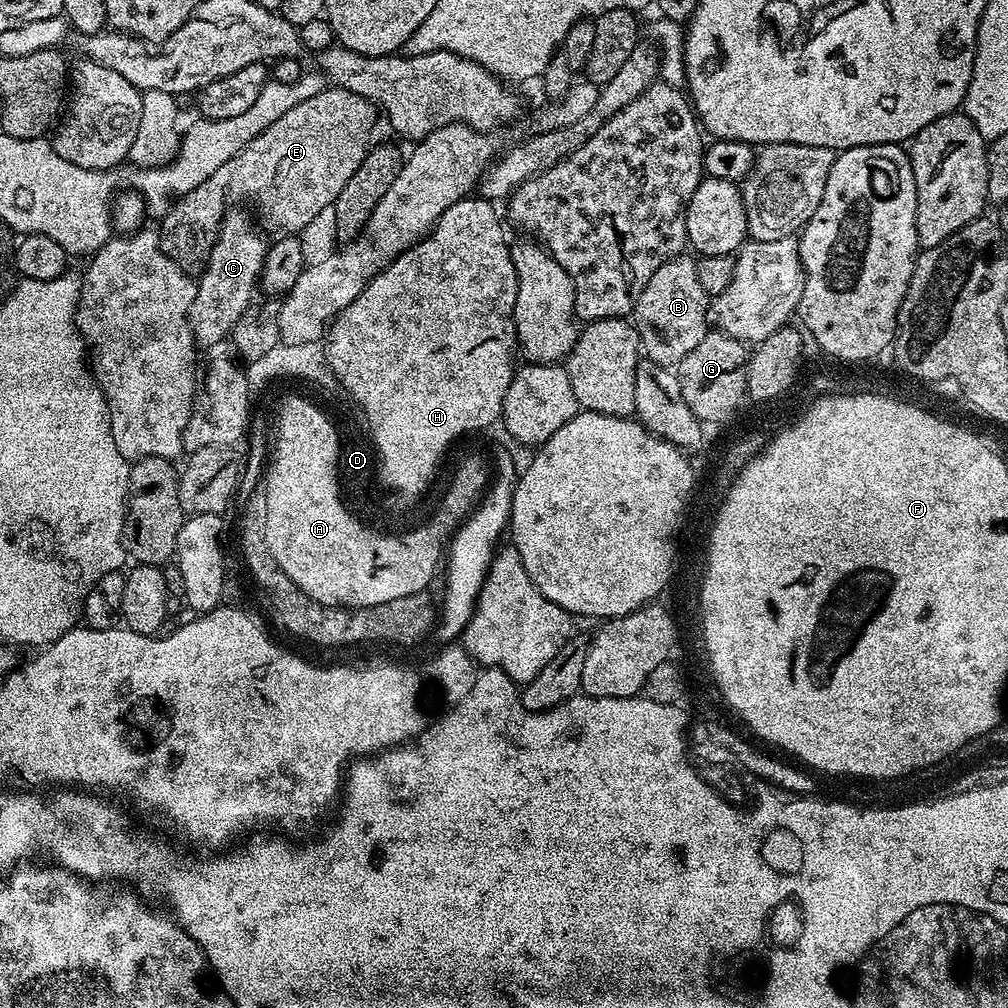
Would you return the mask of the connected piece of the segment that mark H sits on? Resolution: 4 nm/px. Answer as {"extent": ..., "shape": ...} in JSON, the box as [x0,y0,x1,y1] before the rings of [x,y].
{"extent":[326,198,518,501],"shape":[[[465,198],[454,202],[450,210],[446,210],[438,218],[431,232],[424,239],[407,248],[401,256],[391,260],[384,269],[376,275],[369,284],[342,310],[336,315],[335,320],[328,325],[326,343],[329,345],[331,363],[327,367],[329,373],[336,375],[335,383],[346,391],[355,393],[360,403],[368,409],[368,416],[376,432],[376,439],[379,440],[381,452],[384,452],[384,480],[400,492],[405,501],[417,496],[424,483],[428,480],[429,472],[432,472],[436,464],[436,457],[440,455],[441,448],[456,436],[457,432],[463,432],[467,428],[474,428],[479,424],[487,423],[490,412],[497,407],[501,397],[506,396],[506,390],[512,381],[514,363],[512,359],[518,356],[518,345],[516,336],[510,336],[506,328],[506,318],[510,318],[510,326],[514,326],[514,302],[516,301],[516,271],[512,261],[512,250],[509,241],[504,241],[504,228],[500,225],[500,216],[495,212],[493,205],[483,198]]]}

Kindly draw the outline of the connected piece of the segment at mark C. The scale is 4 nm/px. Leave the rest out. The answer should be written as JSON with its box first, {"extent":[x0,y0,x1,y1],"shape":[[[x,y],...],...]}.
{"extent":[188,210,270,346],"shape":[[[235,210],[229,211],[227,215],[225,215],[223,223],[220,224],[220,233],[216,236],[216,244],[212,248],[212,252],[208,255],[208,259],[203,265],[202,271],[199,273],[199,275],[201,274],[201,276],[198,276],[194,302],[191,303],[190,314],[188,315],[188,320],[191,322],[192,333],[196,339],[197,345],[211,346],[221,343],[221,341],[223,341],[225,337],[227,337],[229,333],[231,333],[232,327],[235,326],[238,322],[238,318],[242,318],[242,314],[245,312],[245,310],[247,310],[247,308],[251,308],[254,303],[254,297],[252,297],[252,295],[255,294],[256,288],[258,292],[260,276],[262,275],[262,273],[264,273],[264,260],[268,256],[270,244],[269,241],[266,242],[263,240],[263,238],[265,239],[265,237],[262,235],[261,229],[254,223],[254,220],[253,224],[254,225],[252,225],[251,218],[248,217],[246,213],[235,212]]]}

